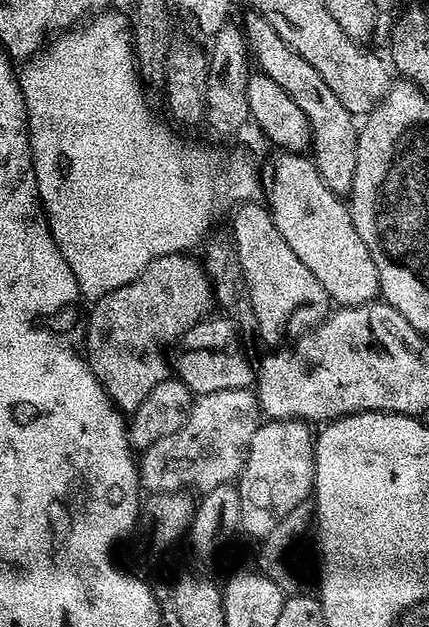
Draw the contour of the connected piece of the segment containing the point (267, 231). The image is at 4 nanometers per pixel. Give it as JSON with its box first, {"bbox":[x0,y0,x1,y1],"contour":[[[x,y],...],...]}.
{"bbox":[230,200,330,348],"contour":[[[256,200],[242,202],[235,207],[234,213],[230,241],[240,261],[242,286],[252,305],[261,340],[268,348],[276,348],[281,345],[280,334],[287,330],[303,332],[323,322],[330,313],[330,299],[314,272],[290,252],[290,244],[282,240],[282,232],[278,232],[267,205]]]}

